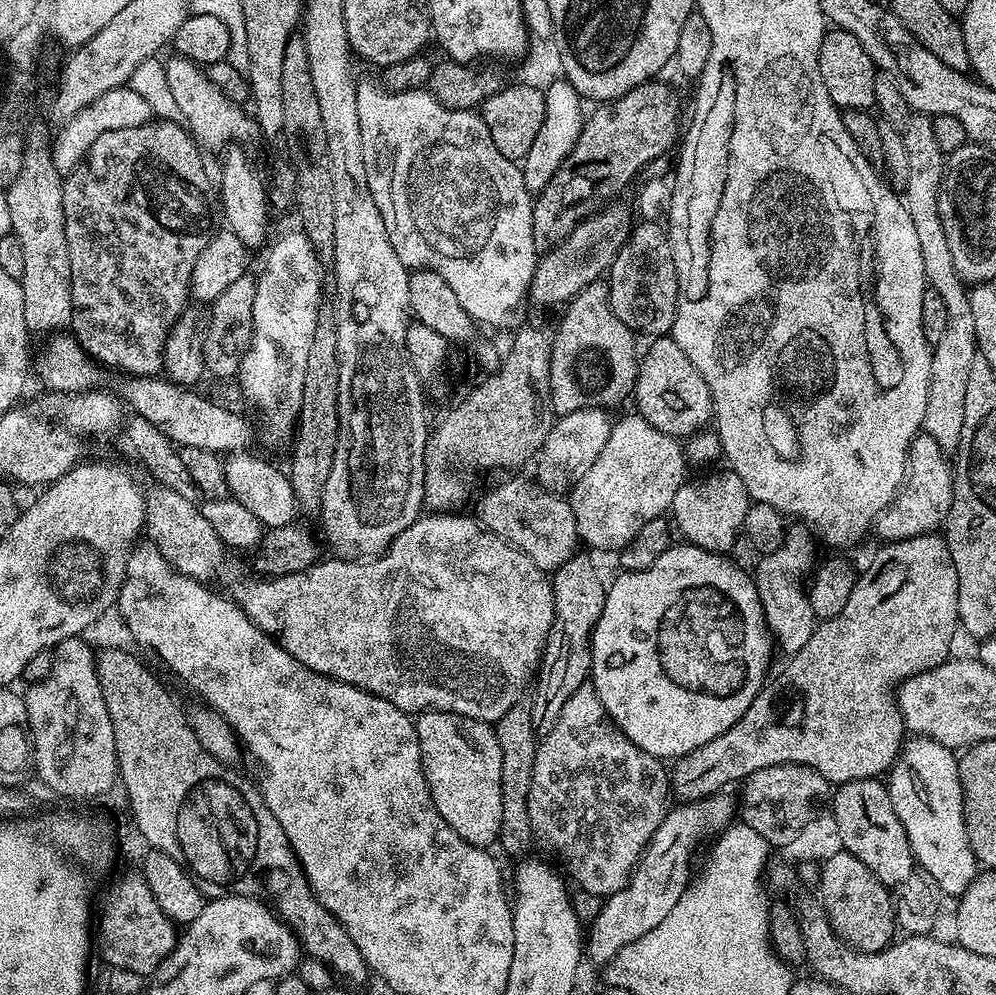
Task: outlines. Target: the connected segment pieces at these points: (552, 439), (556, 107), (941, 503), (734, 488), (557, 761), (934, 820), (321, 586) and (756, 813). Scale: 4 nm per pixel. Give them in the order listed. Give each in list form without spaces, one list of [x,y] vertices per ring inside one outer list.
[[[583,408],[563,413],[553,423],[550,434],[541,446],[538,459],[535,461],[536,476],[545,489],[556,494],[563,493],[571,489],[573,484],[577,484],[582,474],[586,474],[586,470],[590,470],[594,458],[598,458],[602,446],[606,444],[606,438],[610,438],[612,433],[614,420],[613,417],[608,417],[608,414],[603,408]]]
[[[559,79],[552,82],[544,91],[544,116],[542,127],[538,130],[537,137],[534,138],[533,145],[527,150],[523,159],[520,161],[520,173],[523,176],[523,185],[528,192],[538,194],[550,182],[550,178],[558,170],[574,143],[578,140],[578,134],[584,125],[586,114],[582,112],[584,102],[574,90],[571,83],[566,79]]]
[[[918,435],[912,439],[908,447],[908,474],[895,500],[884,509],[876,518],[874,525],[875,535],[881,536],[881,541],[891,542],[893,540],[905,540],[915,536],[926,536],[935,533],[943,525],[944,519],[948,517],[948,511],[952,505],[952,482],[954,479],[954,468],[949,457],[938,446],[934,438],[926,435]]]
[[[729,468],[710,474],[696,482],[687,481],[682,485],[678,493],[674,496],[674,502],[670,509],[673,525],[685,535],[683,536],[689,543],[704,548],[708,552],[726,554],[735,544],[736,538],[740,536],[743,529],[746,510],[750,503],[750,497],[746,490],[745,483],[738,474]]]
[[[586,683],[575,692],[570,698],[566,698],[566,706],[562,706],[562,714],[558,714],[558,722],[554,722],[554,730],[545,734],[536,745],[536,757],[534,758],[534,774],[530,778],[530,794],[528,795],[528,809],[530,810],[530,826],[532,827],[533,837],[545,840],[552,847],[552,852],[568,867],[567,875],[573,876],[576,885],[581,891],[597,896],[601,900],[618,890],[624,889],[632,877],[632,872],[636,864],[640,861],[640,856],[644,852],[644,847],[654,838],[654,830],[664,820],[664,813],[669,811],[670,803],[670,772],[666,767],[665,761],[659,760],[657,756],[646,754],[622,730],[608,717],[608,711],[602,706],[600,699],[596,697],[596,689],[591,683]]]
[[[925,736],[905,739],[899,756],[887,773],[886,783],[890,802],[894,806],[894,814],[898,814],[898,822],[902,822],[906,830],[906,838],[912,847],[915,863],[923,871],[930,873],[945,897],[960,898],[971,885],[972,880],[977,877],[978,865],[974,850],[970,850],[970,842],[966,834],[964,795],[957,753]]]
[[[157,487],[156,493],[151,493],[146,504],[146,536],[151,543],[174,566],[176,571],[191,580],[198,580],[201,584],[215,586],[223,590],[239,606],[247,616],[254,621],[262,631],[272,637],[276,643],[281,644],[298,662],[302,662],[310,670],[320,672],[324,676],[333,676],[335,680],[341,680],[347,684],[358,686],[378,698],[386,698],[386,702],[392,702],[398,706],[398,710],[409,714],[421,712],[453,712],[459,716],[469,716],[475,720],[494,722],[510,710],[525,695],[524,687],[533,679],[532,667],[540,660],[544,652],[544,643],[548,635],[553,635],[556,622],[556,599],[552,593],[552,582],[549,573],[544,572],[522,550],[518,550],[513,544],[507,544],[500,536],[489,532],[479,520],[468,516],[456,516],[460,514],[424,514],[419,520],[414,521],[380,556],[371,558],[357,558],[345,560],[343,558],[321,559],[320,563],[305,572],[295,572],[285,576],[266,576],[257,574],[243,560],[243,555],[233,554],[230,549],[214,534],[214,526],[206,522],[206,518],[200,513],[199,507],[189,497],[178,494],[172,488]]]
[[[779,764],[750,774],[738,794],[738,816],[752,830],[765,838],[769,847],[785,848],[796,833],[815,817],[830,792],[828,780],[812,767],[801,764]]]

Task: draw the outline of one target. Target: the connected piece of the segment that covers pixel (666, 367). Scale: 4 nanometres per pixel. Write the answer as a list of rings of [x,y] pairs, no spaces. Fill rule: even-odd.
[[[665,334],[653,339],[649,344],[652,345],[645,352],[643,349],[638,360],[634,389],[635,411],[646,422],[650,422],[650,426],[662,430],[662,434],[687,438],[692,433],[701,431],[702,426],[707,425],[704,424],[707,420],[709,423],[713,419],[712,399],[710,398],[710,388],[706,386],[706,378],[702,378],[702,374],[698,374],[698,370],[694,370],[694,362],[690,362],[690,358],[686,358],[686,354],[682,354],[682,346],[678,346],[678,342],[672,339],[671,335]]]

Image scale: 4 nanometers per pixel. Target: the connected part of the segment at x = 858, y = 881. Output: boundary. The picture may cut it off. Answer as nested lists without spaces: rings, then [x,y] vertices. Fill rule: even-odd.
[[[841,850],[819,865],[819,903],[828,916],[836,935],[858,952],[881,952],[897,935],[896,909],[889,889],[854,854]]]

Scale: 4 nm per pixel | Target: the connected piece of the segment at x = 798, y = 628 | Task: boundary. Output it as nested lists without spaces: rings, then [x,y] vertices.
[[[796,522],[793,525],[793,528],[791,525],[785,531],[784,541],[782,546],[778,546],[778,550],[759,557],[760,561],[756,564],[756,572],[754,571],[758,598],[764,607],[768,631],[772,634],[775,647],[779,651],[781,648],[785,652],[785,657],[788,658],[791,658],[798,650],[802,650],[806,642],[810,642],[810,634],[814,634],[818,623],[806,591],[806,577],[817,563],[817,541],[808,540],[810,532],[803,523]]]

